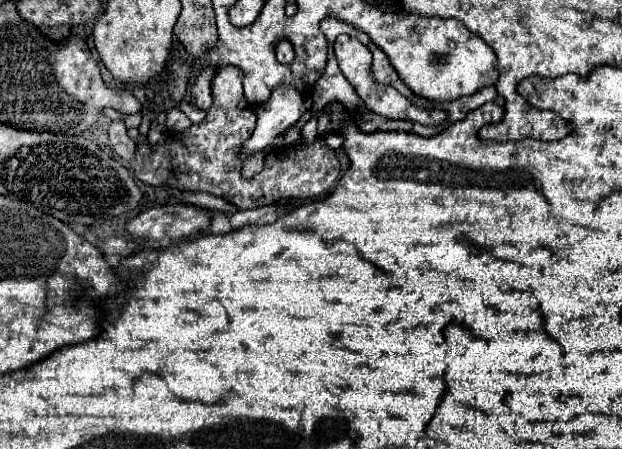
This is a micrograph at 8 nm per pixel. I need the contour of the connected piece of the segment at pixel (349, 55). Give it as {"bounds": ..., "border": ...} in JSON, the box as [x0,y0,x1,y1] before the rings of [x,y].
{"bounds":[335,35,447,127],"border":[[[339,35],[335,39],[335,55],[339,61],[339,69],[345,75],[345,79],[353,85],[353,89],[357,91],[357,95],[365,101],[365,107],[385,119],[409,119],[421,125],[429,125],[429,127],[437,127],[446,120],[447,115],[443,109],[429,109],[429,107],[415,107],[408,99],[401,95],[395,88],[390,85],[376,84],[371,75],[372,54],[355,37],[349,35]]]}

